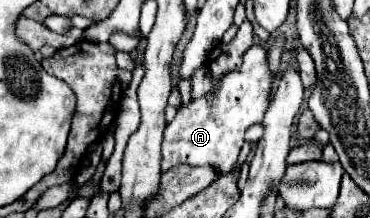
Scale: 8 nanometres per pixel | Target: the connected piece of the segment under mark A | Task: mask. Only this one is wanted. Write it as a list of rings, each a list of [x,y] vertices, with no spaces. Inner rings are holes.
[[[261,45],[249,47],[243,53],[239,71],[229,71],[219,79],[213,91],[213,99],[191,99],[187,105],[181,105],[175,119],[167,123],[161,171],[169,171],[177,165],[199,165],[211,167],[219,175],[227,175],[239,159],[239,151],[245,143],[245,131],[251,125],[261,123],[265,117],[271,85],[273,77],[267,65],[267,49]]]

